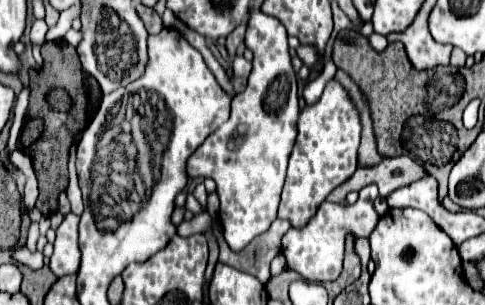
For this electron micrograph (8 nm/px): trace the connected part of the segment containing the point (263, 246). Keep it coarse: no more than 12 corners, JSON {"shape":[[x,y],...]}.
{"shape":[[276,218],[268,232],[254,238],[246,250],[232,252],[220,226],[220,262],[270,280],[270,262],[280,252],[288,220]]}

